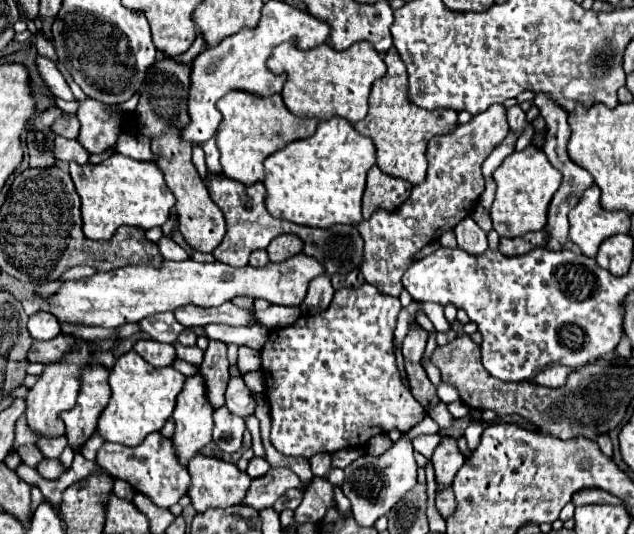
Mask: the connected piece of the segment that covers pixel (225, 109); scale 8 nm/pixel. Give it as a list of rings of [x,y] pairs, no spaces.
[[[229,91],[219,101],[219,111],[223,121],[217,129],[217,145],[221,151],[221,167],[223,173],[231,179],[237,179],[245,185],[253,181],[263,181],[263,159],[287,145],[289,141],[309,137],[315,133],[317,119],[315,117],[297,117],[289,113],[281,95],[261,97],[247,91]]]

